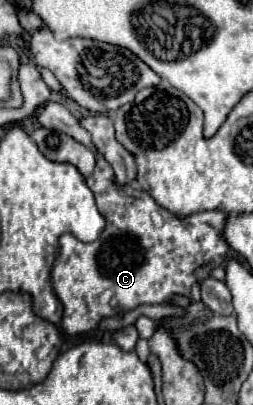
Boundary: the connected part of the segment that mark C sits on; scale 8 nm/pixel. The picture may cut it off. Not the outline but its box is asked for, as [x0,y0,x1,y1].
[51,157,229,335]

